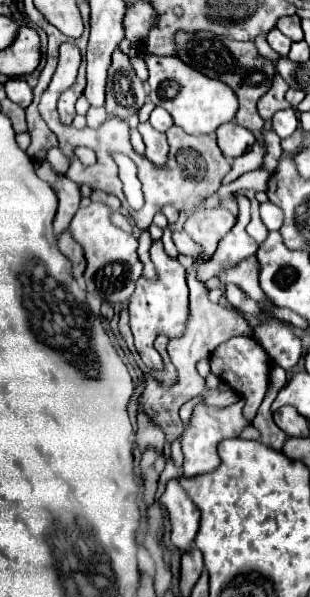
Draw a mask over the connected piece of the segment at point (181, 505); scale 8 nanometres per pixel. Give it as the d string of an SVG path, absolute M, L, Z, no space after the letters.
M169 481L165 493L161 495L161 505L165 507L171 523L171 543L181 551L189 551L193 539L199 531L199 509L187 497L177 481Z

